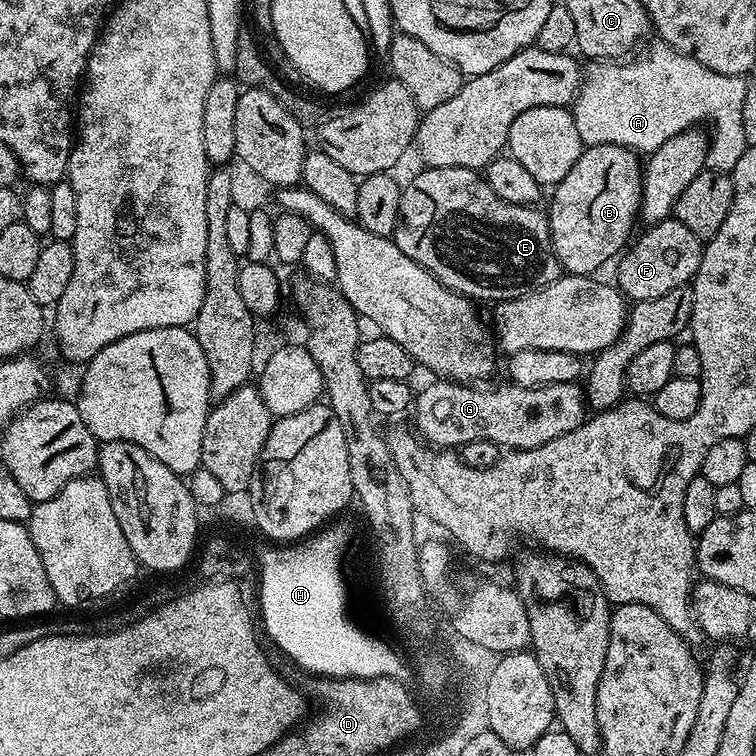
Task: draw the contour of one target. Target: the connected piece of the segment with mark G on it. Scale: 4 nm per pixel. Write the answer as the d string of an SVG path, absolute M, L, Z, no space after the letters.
M443 378L431 382L415 397L414 431L425 444L441 450L456 450L475 440L489 440L501 450L530 450L578 430L586 419L586 392L579 383L519 388L511 382L457 382Z

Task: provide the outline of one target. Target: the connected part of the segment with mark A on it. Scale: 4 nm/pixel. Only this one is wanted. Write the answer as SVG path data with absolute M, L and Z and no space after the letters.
M659 46L645 60L628 62L592 62L587 65L586 75L576 93L576 99L570 111L578 126L578 138L589 148L613 144L626 146L637 154L651 154L658 151L674 134L682 134L687 128L706 126L709 124L710 139L708 141L707 167L713 172L731 174L734 166L738 166L738 158L748 148L750 137L744 125L744 99L748 96L748 80L742 76L718 74L702 62L694 62L686 54L676 52L667 46Z

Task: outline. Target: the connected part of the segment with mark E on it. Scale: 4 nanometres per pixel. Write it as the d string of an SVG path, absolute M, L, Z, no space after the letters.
M425 167L423 171L418 173L409 184L405 183L400 193L400 221L396 223L394 239L398 250L402 250L402 254L406 254L406 258L418 262L418 266L422 266L430 274L434 274L434 278L438 278L441 284L445 284L453 292L459 292L461 296L469 297L476 302L481 302L480 300L492 300L491 302L513 300L544 288L562 275L560 263L554 254L548 217L539 207L531 204L515 204L498 198L498 194L494 194L494 190L490 190L488 181L484 179L483 175L470 168Z

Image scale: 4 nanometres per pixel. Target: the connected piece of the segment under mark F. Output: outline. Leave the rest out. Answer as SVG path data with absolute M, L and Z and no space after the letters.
M675 218L660 220L647 227L627 245L626 251L615 265L614 283L629 301L653 300L670 294L670 290L683 288L696 277L702 262L704 244L687 226L682 226Z

